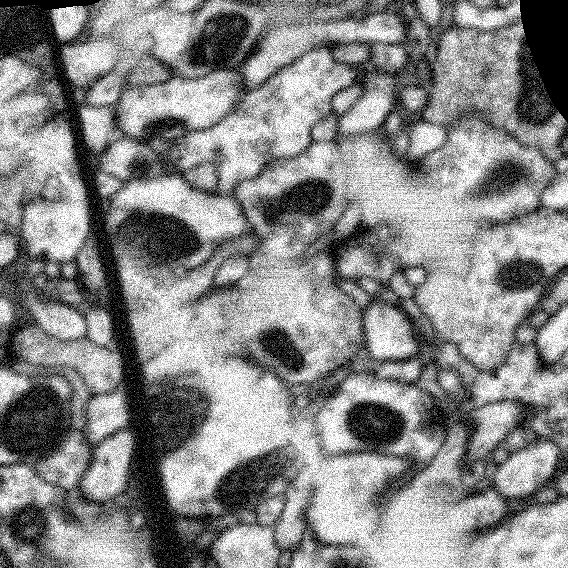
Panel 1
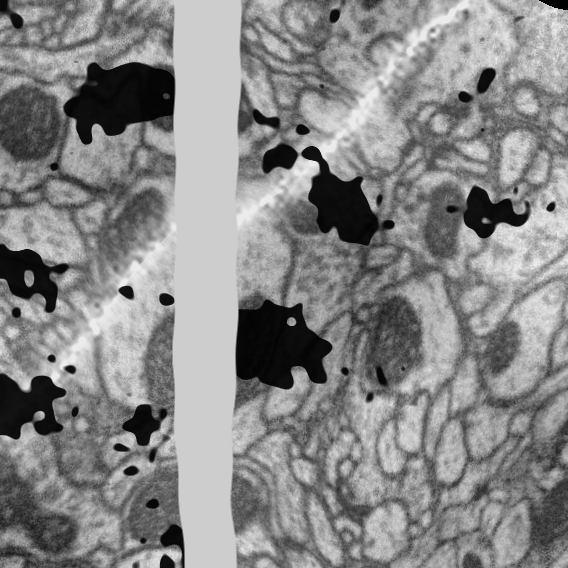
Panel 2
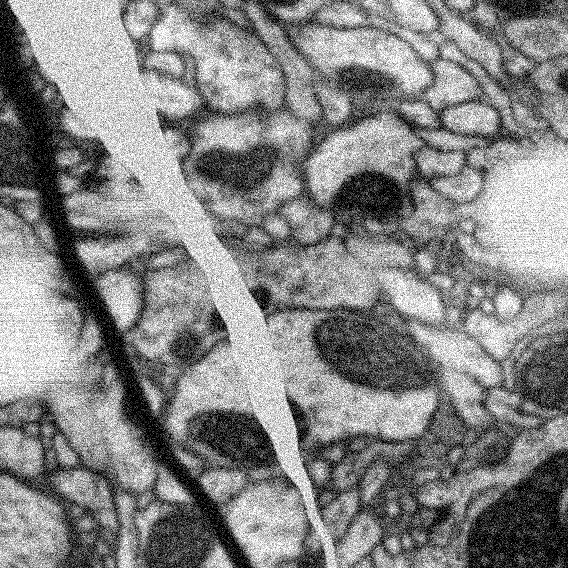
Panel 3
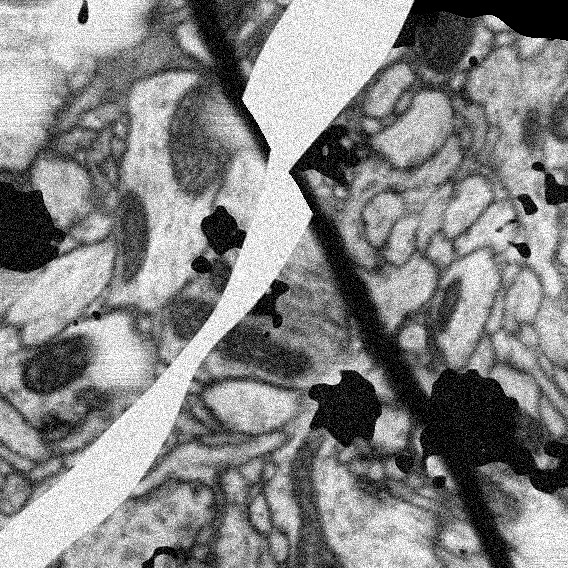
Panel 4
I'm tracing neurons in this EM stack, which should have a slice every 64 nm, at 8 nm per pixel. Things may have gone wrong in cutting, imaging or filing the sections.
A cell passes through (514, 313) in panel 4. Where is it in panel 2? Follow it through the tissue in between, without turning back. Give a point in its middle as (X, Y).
(559, 408)

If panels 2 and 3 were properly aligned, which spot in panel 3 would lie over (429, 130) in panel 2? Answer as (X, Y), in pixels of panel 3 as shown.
(73, 199)

